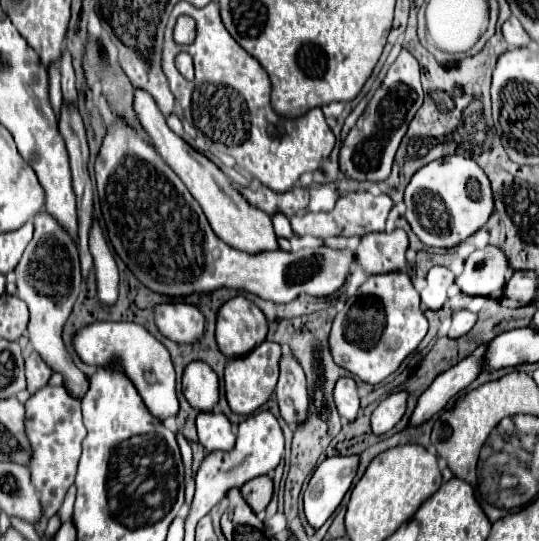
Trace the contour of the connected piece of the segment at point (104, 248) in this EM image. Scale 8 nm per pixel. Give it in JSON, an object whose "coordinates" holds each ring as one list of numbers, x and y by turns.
{"coordinates":[[93,218,91,224,89,250,93,256,93,268,97,278,97,298,101,306,111,308,117,302,117,294,119,294,119,272,117,272,117,262,109,250,109,244,103,236,97,218]]}

